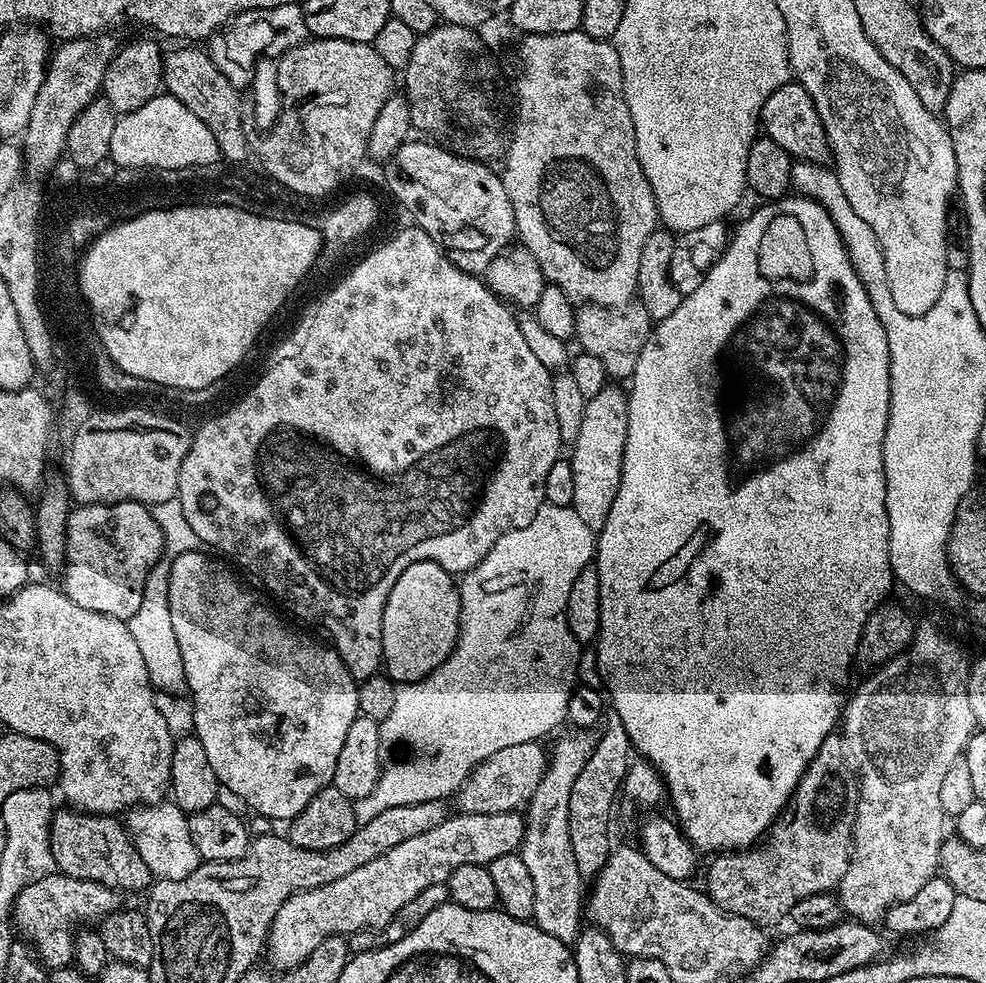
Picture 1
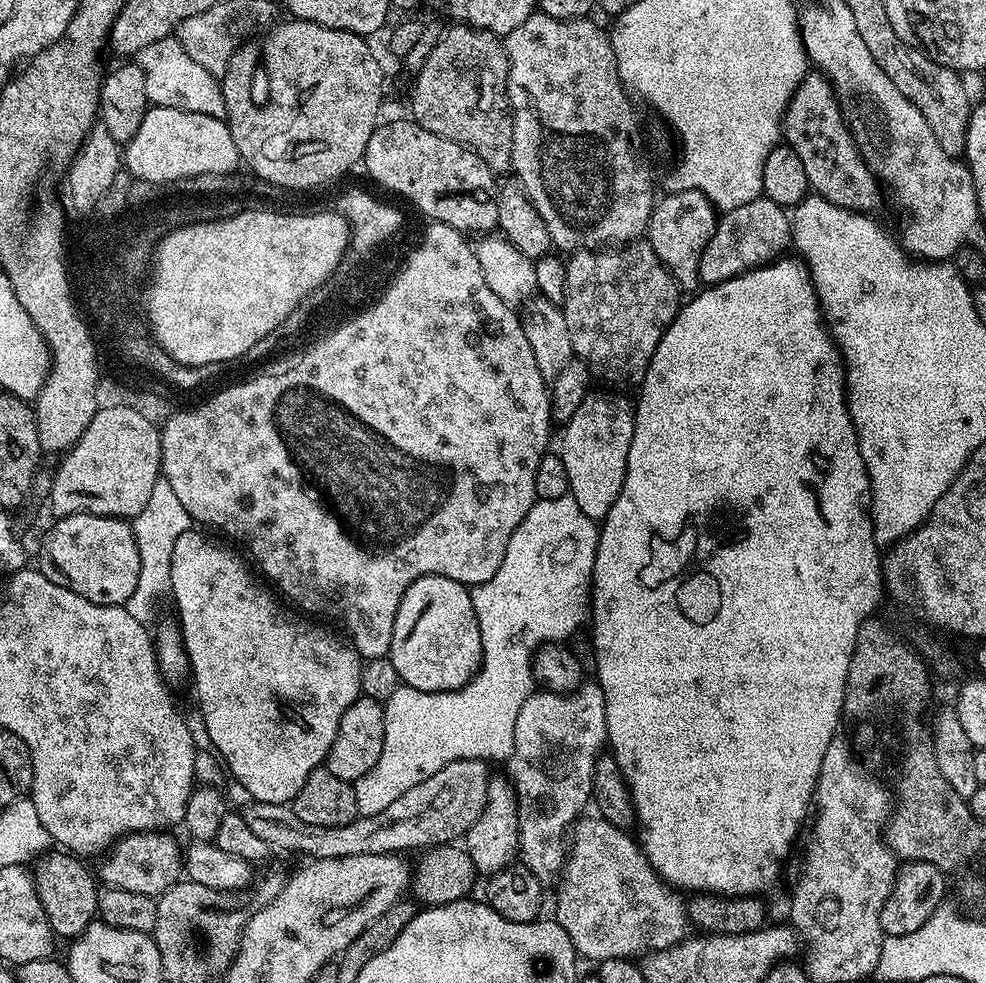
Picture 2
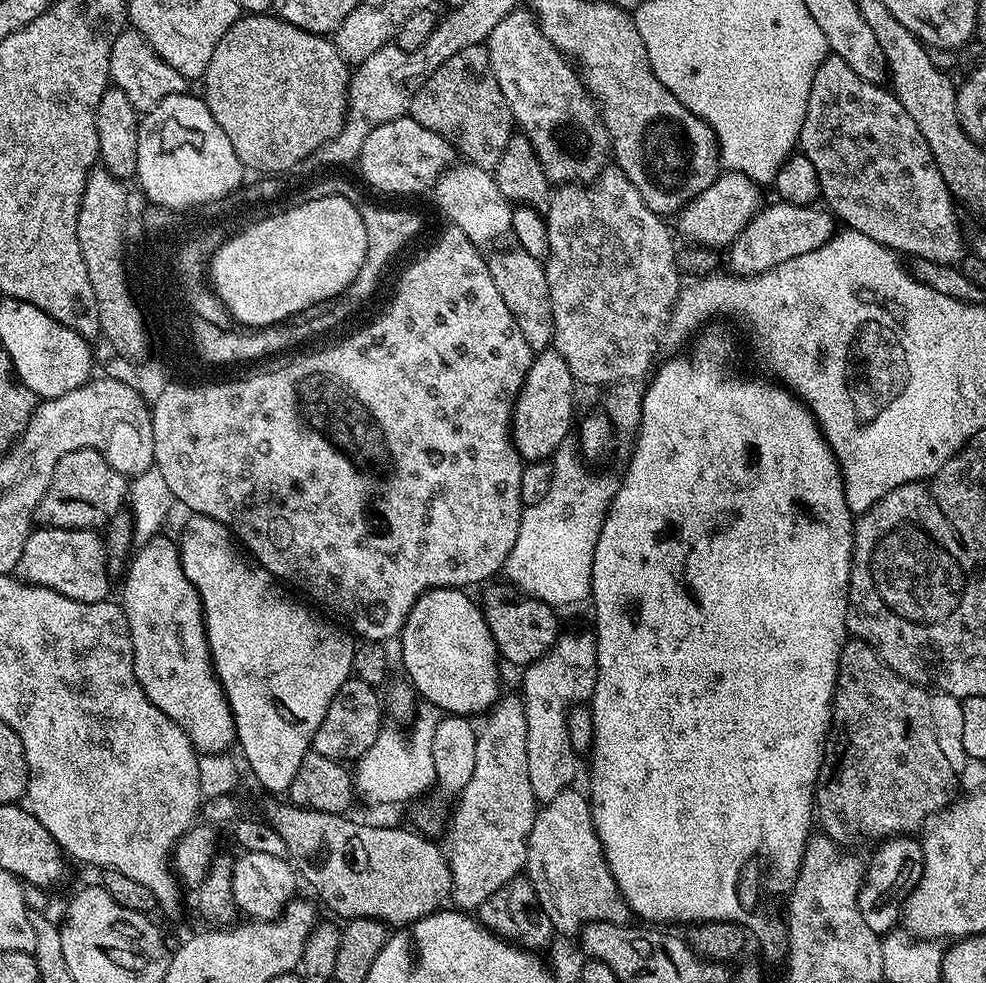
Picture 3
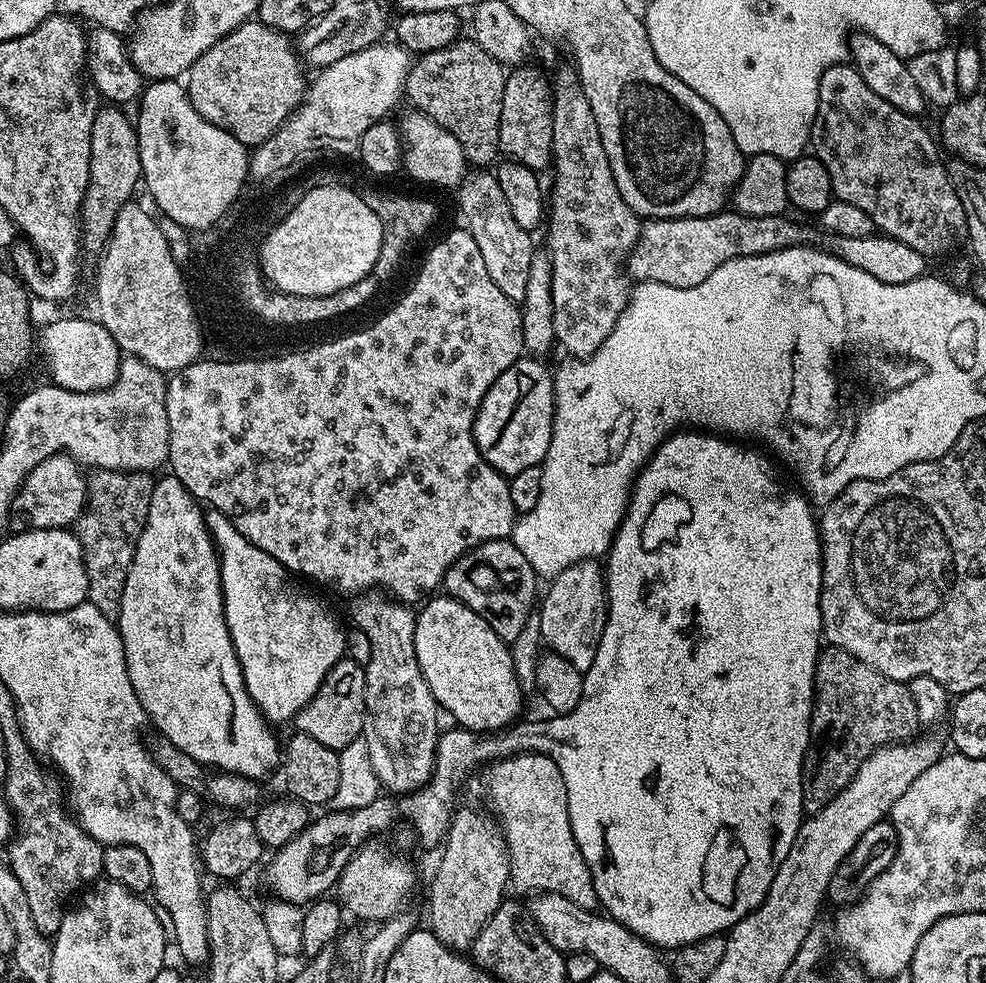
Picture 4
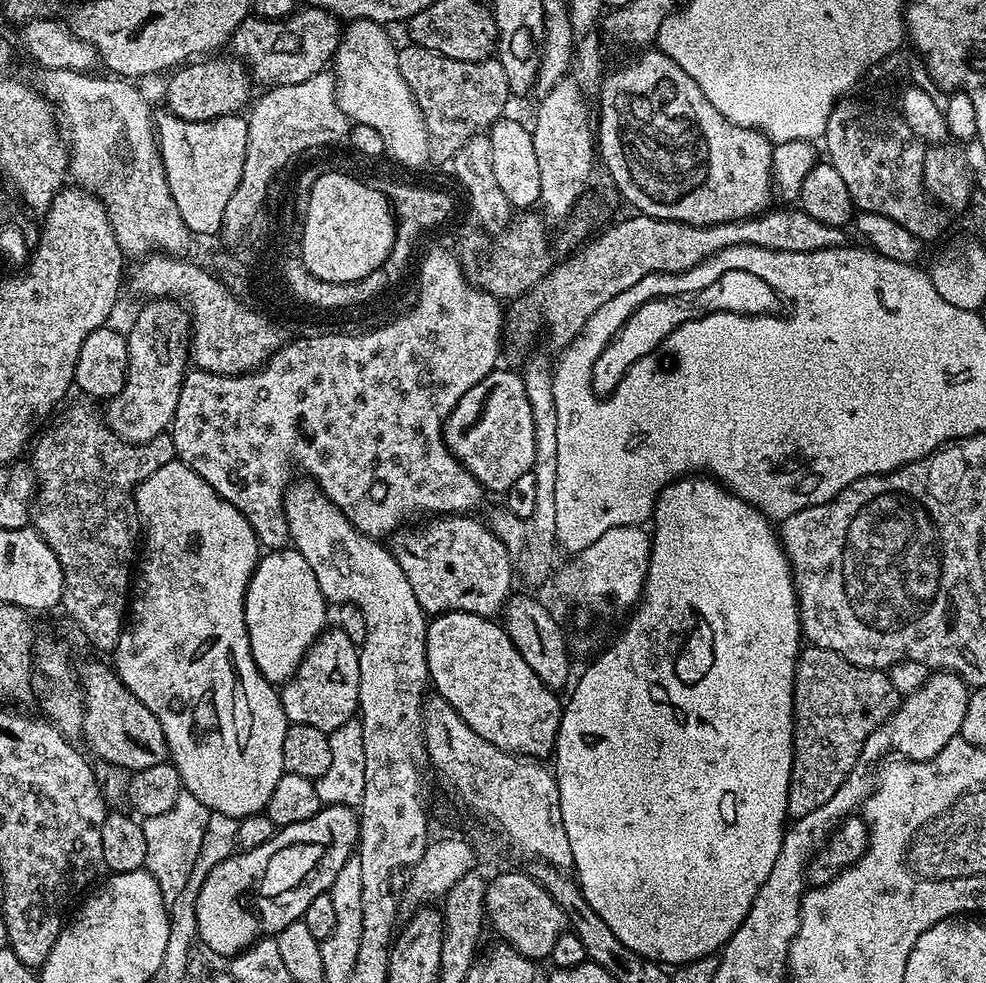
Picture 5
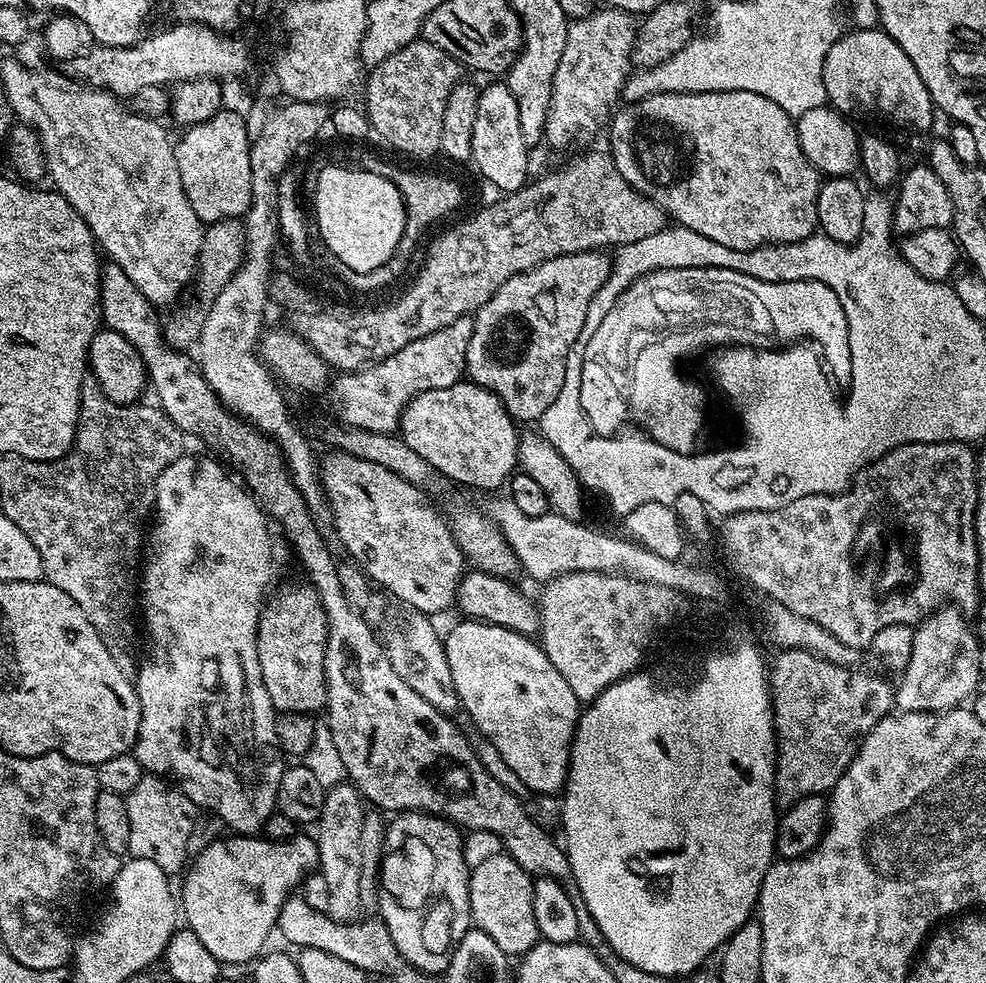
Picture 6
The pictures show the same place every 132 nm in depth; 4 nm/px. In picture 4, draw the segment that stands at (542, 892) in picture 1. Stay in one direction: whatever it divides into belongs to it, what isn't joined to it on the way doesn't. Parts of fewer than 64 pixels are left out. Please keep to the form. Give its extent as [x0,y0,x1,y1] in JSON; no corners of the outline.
[538,560,608,673]

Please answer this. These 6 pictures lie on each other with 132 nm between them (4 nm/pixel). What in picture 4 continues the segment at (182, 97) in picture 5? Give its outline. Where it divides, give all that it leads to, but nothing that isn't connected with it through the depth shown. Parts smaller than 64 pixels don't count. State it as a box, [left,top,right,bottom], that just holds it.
[186,18,306,146]

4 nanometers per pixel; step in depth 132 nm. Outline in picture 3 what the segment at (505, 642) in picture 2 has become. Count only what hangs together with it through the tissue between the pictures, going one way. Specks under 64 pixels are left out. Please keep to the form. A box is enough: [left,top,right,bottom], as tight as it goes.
[354,447,618,804]

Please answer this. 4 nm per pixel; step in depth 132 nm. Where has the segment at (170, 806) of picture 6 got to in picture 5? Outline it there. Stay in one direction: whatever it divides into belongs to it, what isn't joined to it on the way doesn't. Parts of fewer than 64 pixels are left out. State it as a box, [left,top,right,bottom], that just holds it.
[143,791,210,905]

